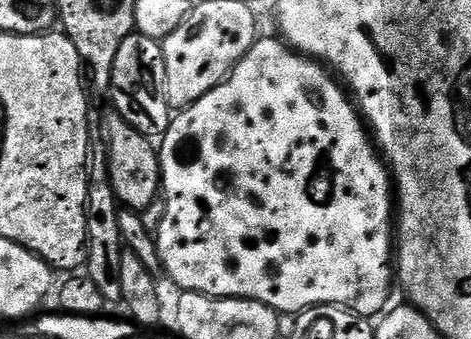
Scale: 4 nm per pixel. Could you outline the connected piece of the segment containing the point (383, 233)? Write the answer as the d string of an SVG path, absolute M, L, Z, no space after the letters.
M257 38L256 44L244 54L242 61L238 61L227 79L210 89L206 97L173 114L167 133L159 140L164 215L162 211L154 238L163 274L168 274L180 291L197 291L216 299L253 299L273 307L278 313L299 313L308 307L335 303L355 315L379 316L389 306L388 294L392 291L392 283L394 287L394 180L341 80L323 63L293 51L283 38L275 38Z

